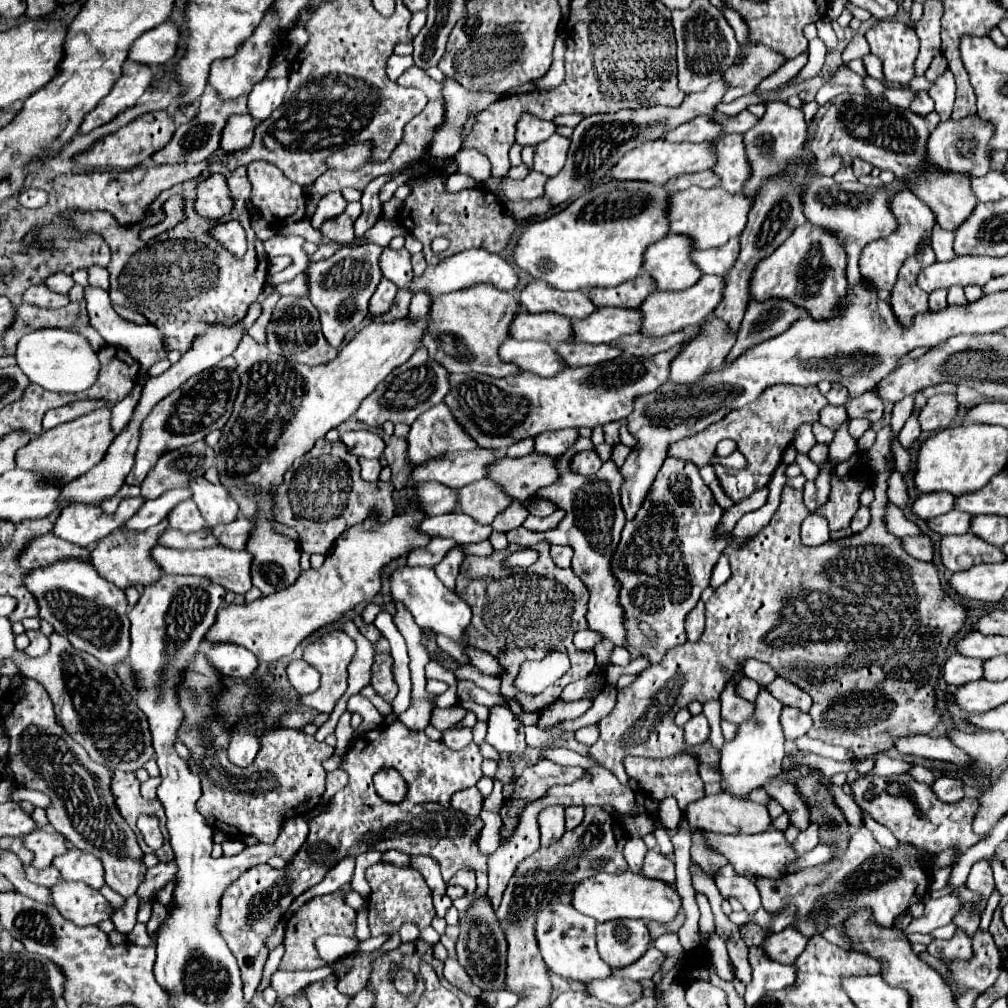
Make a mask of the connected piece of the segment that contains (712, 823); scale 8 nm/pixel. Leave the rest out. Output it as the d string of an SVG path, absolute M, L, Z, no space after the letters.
M715 794L715 796L703 796L701 800L687 806L687 820L691 828L703 828L713 830L717 834L759 834L765 830L771 830L771 816L763 804L757 804L753 800L741 800L733 798L733 794Z

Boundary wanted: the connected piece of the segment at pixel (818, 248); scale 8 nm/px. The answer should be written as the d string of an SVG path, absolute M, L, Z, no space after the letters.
M805 222L793 230L777 252L759 262L751 280L751 298L759 302L769 298L787 298L805 306L813 318L827 318L845 296L845 258L845 248L837 238L833 238L833 234L825 234L821 226Z

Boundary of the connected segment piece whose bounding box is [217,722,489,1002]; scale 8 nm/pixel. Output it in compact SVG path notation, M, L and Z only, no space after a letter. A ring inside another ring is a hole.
M401 722L379 726L359 736L341 762L341 768L349 772L347 786L333 796L325 814L309 822L309 836L295 860L285 870L275 870L269 864L257 864L245 870L245 874L241 874L241 878L237 878L237 882L233 882L221 896L217 928L237 958L243 978L243 998L247 1002L253 998L257 984L261 982L267 960L267 950L263 946L265 936L275 930L289 904L307 888L321 882L343 856L357 856L369 850L399 850L411 856L429 854L439 860L443 880L451 880L457 870L487 872L489 856L481 854L475 844L483 830L483 820L461 814L451 806L451 796L455 792L475 786L483 777L483 760L477 744L473 742L455 752L443 742L429 740L423 732L409 730ZM385 766L397 768L407 782L407 796L397 804L383 800L371 782L373 774Z

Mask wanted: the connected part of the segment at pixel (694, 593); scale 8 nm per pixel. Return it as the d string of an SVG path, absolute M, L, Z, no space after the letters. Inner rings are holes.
M667 458L663 462L637 518L625 524L621 542L613 556L613 572L623 584L619 600L625 608L625 628L629 634L627 650L633 658L647 654L651 664L655 664L665 650L687 642L683 620L709 586L711 570L729 544L717 530L723 514L725 510L715 502L695 464L677 458ZM669 522L675 528L671 544ZM641 622L655 630L653 640L641 634Z

